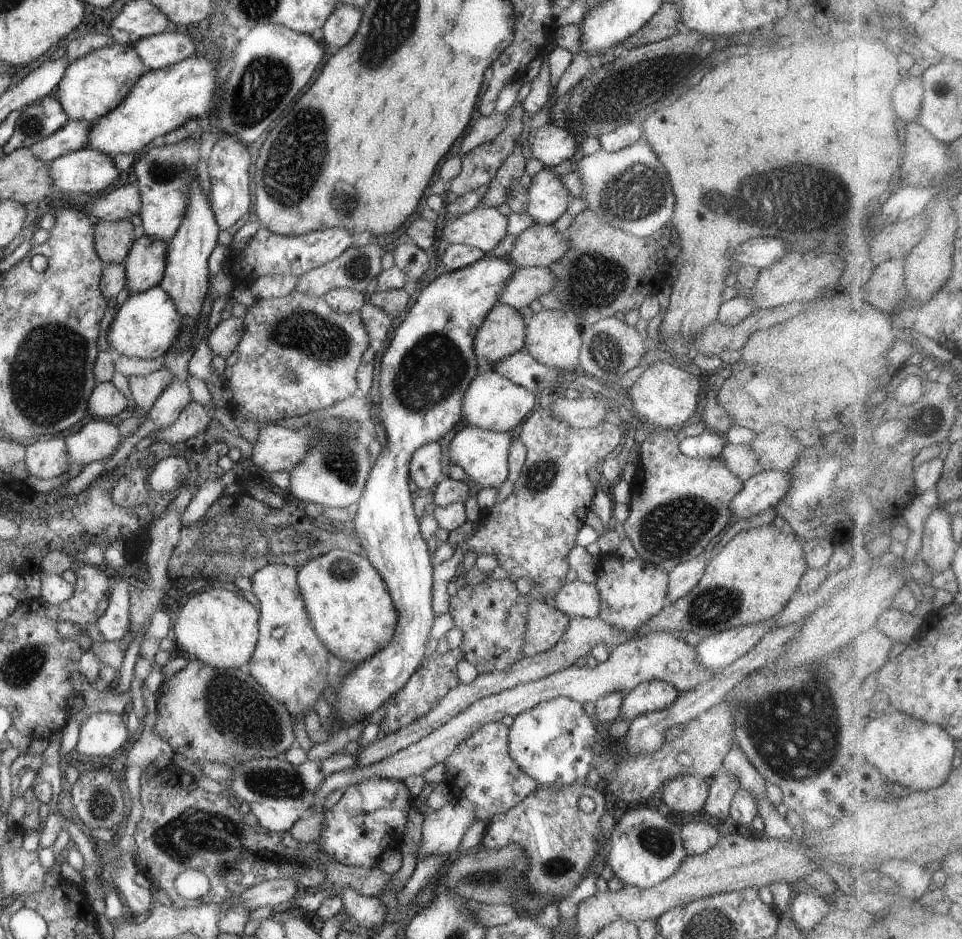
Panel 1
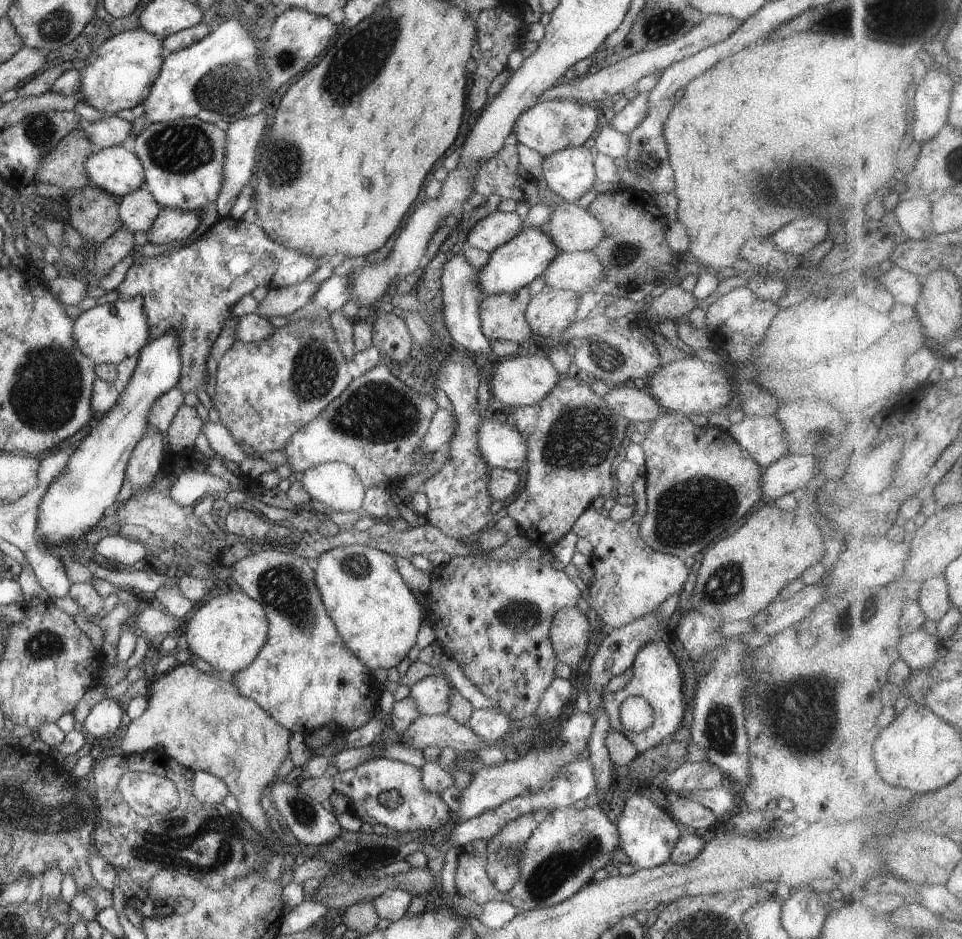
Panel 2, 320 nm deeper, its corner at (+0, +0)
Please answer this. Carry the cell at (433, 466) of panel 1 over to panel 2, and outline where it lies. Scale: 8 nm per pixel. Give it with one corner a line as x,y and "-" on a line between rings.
438,407
432,415
429,429
424,437
423,451
432,456
442,446
448,445
456,427
455,416
446,407

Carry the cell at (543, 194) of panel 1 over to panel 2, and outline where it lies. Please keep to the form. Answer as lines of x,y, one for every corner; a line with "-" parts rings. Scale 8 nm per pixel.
584,145
568,147
544,159
540,184
564,201
575,203
597,181
594,157

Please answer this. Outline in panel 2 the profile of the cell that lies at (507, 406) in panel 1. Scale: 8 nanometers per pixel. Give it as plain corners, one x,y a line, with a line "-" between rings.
515,354
498,360
494,373
490,375
490,394
504,402
508,411
522,405
533,405
540,402
562,378
548,356
520,356

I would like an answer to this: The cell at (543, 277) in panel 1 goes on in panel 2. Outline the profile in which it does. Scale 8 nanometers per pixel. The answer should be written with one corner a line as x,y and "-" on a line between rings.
594,251
562,252
544,272
548,287
587,292
597,285
605,285
605,268

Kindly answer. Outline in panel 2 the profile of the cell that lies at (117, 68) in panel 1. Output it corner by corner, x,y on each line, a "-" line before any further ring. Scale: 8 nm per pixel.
138,28
112,36
86,59
81,72
81,90
86,104
114,114
124,108
138,111
164,62
165,46
158,35

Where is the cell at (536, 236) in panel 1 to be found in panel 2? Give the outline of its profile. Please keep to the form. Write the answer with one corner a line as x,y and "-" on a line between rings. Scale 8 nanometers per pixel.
563,201
554,207
551,219
542,227
558,245
560,252
592,251
604,238
605,226
586,208

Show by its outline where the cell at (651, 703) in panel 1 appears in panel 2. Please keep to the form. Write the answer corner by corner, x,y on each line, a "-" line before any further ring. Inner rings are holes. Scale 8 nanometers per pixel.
660,638
646,643
636,653
631,666
633,670
632,679
626,684
623,690
616,692
604,690
602,692
601,706
606,711
606,714
608,714
611,728
626,736
634,744
639,753
651,749
666,738
672,738
675,732
681,728
682,720
684,720
686,702
684,701
684,692
682,692
683,673
680,669
680,663
676,662
673,649
669,647
669,640
669,638
-
632,695
644,697
650,703
655,714
653,725
641,733
625,729
619,717
620,705
626,698

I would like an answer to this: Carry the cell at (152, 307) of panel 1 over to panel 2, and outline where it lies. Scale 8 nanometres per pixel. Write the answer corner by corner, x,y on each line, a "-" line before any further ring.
140,296
131,299
117,299
115,304
105,303
82,312
74,319
71,337
75,345
96,366
114,363
117,365
129,356
134,356
150,341
148,321

